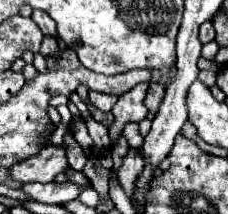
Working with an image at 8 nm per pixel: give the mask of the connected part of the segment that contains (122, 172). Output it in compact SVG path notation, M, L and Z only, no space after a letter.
M131 149L127 151L121 167L117 169L117 177L119 177L119 183L121 187L125 189L125 193L131 197L131 193L135 193L135 177L143 171L143 157L139 153L139 149Z

